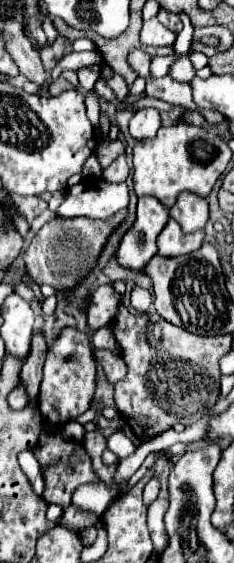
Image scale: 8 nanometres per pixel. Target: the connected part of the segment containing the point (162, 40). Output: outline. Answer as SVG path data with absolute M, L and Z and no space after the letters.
M156 17L150 19L150 21L144 21L142 25L142 31L140 31L140 41L144 45L174 45L176 41L176 33L168 31Z

